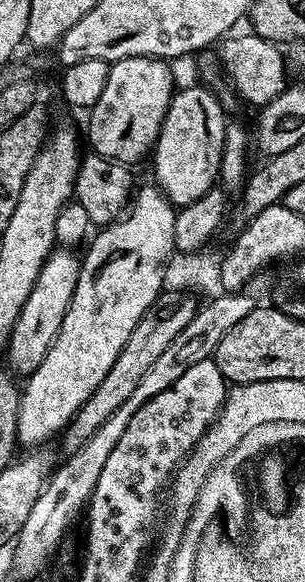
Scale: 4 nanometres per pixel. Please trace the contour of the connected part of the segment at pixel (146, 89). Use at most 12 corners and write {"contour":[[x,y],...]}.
{"contour":[[167,61],[111,63],[90,107],[95,153],[133,164],[172,103]]}

